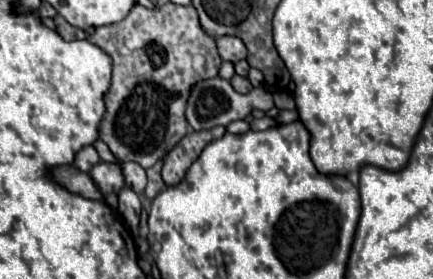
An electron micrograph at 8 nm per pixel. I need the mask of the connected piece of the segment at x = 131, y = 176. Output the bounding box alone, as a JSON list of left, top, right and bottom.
[121,163,147,193]

